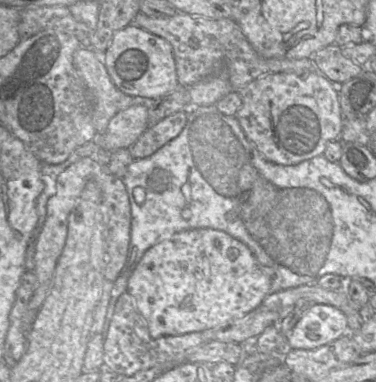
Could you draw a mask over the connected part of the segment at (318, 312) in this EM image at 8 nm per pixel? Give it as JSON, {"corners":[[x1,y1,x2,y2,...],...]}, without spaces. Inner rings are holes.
{"corners":[[315,304,290,332,288,346,289,349,317,349,338,340,348,331,343,311,331,305]]}

